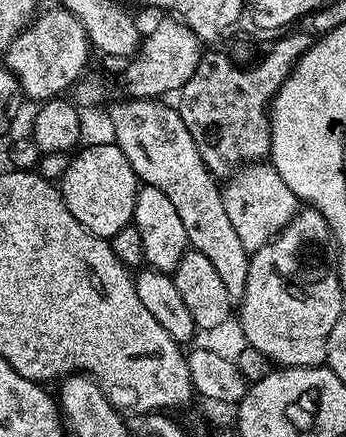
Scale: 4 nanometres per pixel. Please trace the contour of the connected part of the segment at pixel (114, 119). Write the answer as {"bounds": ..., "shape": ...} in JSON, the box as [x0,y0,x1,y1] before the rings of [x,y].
{"bounds":[111,98,249,302],"shape":[[[130,98],[120,99],[120,104],[115,104],[111,108],[111,132],[113,135],[113,143],[121,150],[121,154],[125,154],[125,158],[129,158],[129,166],[133,166],[135,177],[143,184],[149,186],[157,186],[157,190],[162,190],[169,202],[173,202],[173,206],[177,209],[181,222],[185,225],[185,234],[187,235],[187,243],[194,251],[205,254],[205,258],[209,258],[210,264],[217,269],[217,275],[221,277],[221,282],[225,282],[225,290],[229,290],[229,298],[232,302],[238,302],[243,299],[245,294],[245,278],[249,278],[249,253],[245,246],[241,246],[241,238],[237,238],[237,230],[233,230],[233,222],[229,222],[229,213],[225,211],[225,202],[220,185],[217,183],[216,177],[211,175],[207,168],[207,164],[201,158],[201,154],[197,154],[197,142],[193,142],[193,134],[189,134],[189,126],[185,126],[185,122],[181,122],[181,114],[178,107],[171,108],[162,99],[157,100],[132,100]]]}

